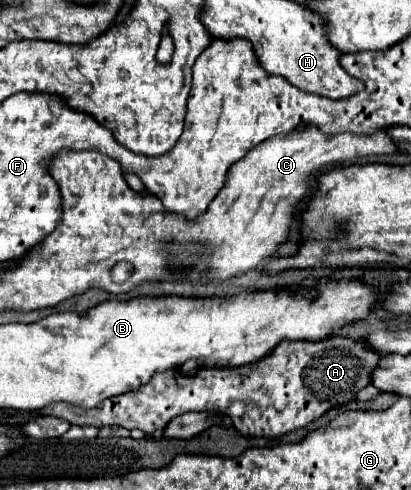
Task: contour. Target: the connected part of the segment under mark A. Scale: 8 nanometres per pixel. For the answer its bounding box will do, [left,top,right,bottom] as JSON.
[35,337,381,437]

